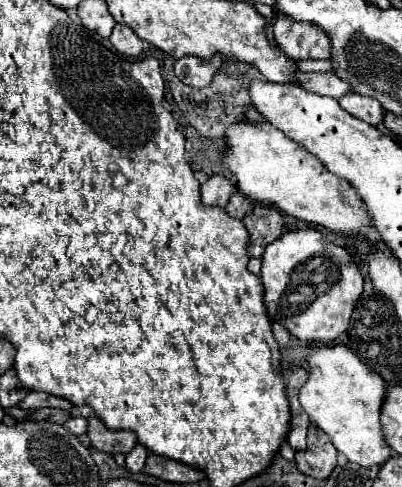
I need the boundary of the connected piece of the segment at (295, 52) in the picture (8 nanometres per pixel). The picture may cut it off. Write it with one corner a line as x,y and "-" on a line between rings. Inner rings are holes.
278,17
274,23
274,39
286,57
298,59
330,59
330,41
326,33
312,23
296,23

